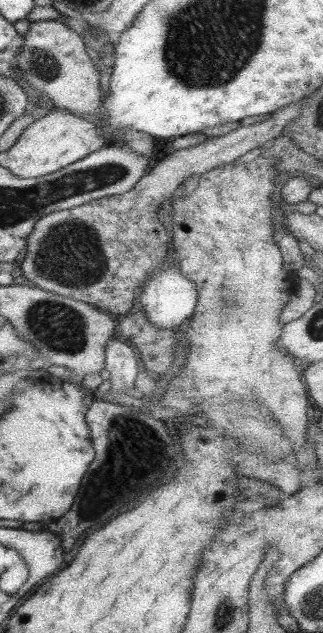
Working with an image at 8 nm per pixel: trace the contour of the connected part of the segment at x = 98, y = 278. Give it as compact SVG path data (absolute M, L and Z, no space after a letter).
M301 101L289 104L263 121L240 125L222 136L206 137L195 146L173 151L123 195L105 196L42 216L28 234L25 256L19 264L21 275L41 290L69 296L112 316L127 312L133 306L135 290L171 257L170 238L155 216L159 204L176 194L191 174L199 176L269 143L289 120L300 114L301 108Z

